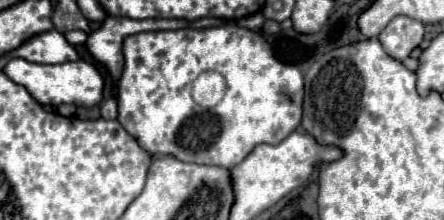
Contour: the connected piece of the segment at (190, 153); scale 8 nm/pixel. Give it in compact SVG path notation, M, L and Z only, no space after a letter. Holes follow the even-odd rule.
M228 22L204 30L140 32L124 40L124 72L116 84L118 122L150 154L172 154L182 162L210 164L222 168L238 166L258 144L278 144L300 126L304 78L298 66L280 62L270 44L248 28ZM206 70L220 72L226 80L226 94L214 108L202 108L192 100L192 82Z

